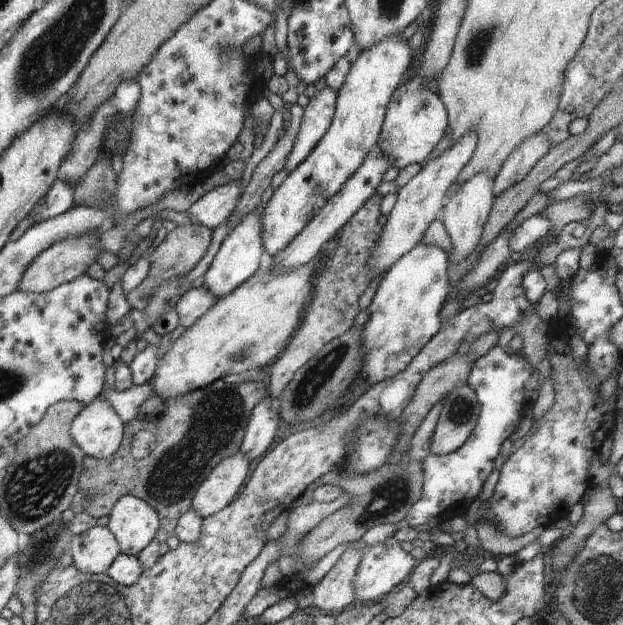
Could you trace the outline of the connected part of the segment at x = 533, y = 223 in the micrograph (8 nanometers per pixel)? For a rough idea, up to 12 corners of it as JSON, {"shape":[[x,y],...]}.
{"shape":[[541,213],[523,221],[509,246],[523,254],[548,237],[554,224]]}

